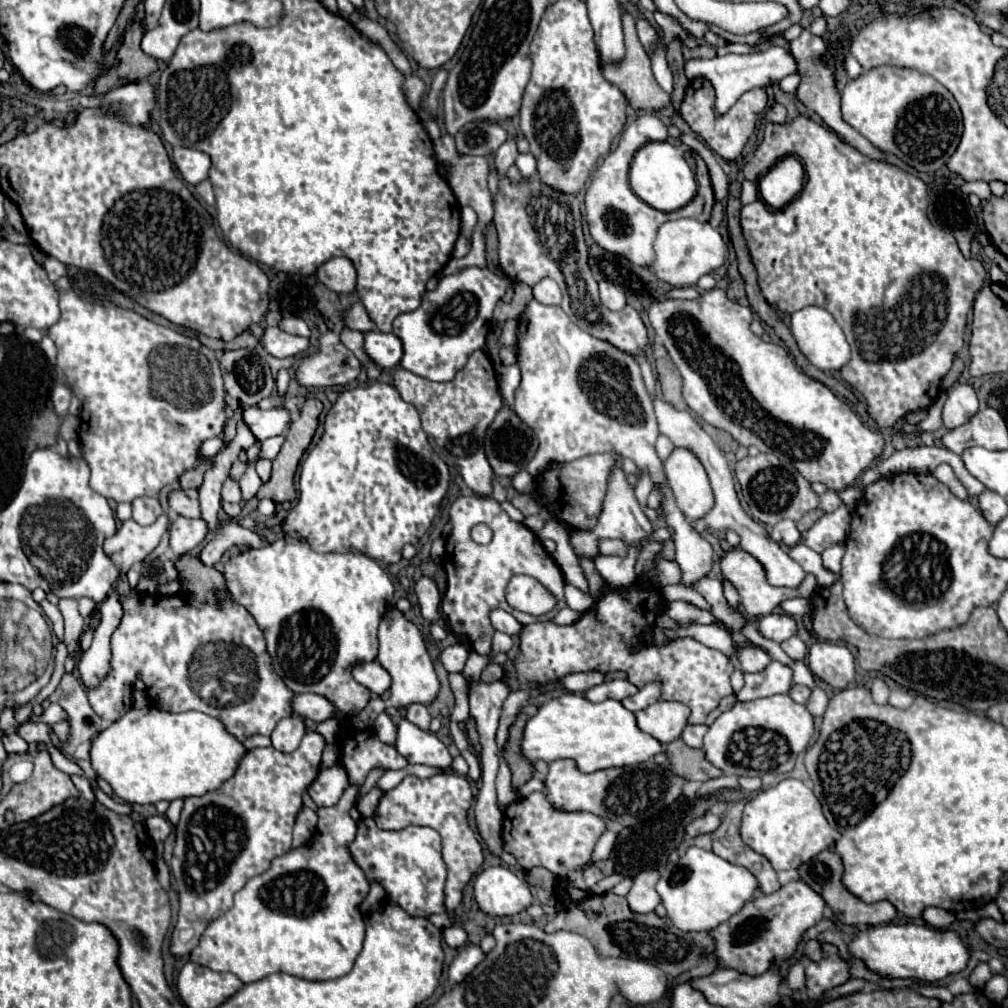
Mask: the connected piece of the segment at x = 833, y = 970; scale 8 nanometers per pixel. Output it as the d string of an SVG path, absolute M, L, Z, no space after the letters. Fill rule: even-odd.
M822 944L824 958L820 962L810 962L806 968L806 994L808 998L820 998L824 990L844 984L848 976L848 964L838 956L832 944Z

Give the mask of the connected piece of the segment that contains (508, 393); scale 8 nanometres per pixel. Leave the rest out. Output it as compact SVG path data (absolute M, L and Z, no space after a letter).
M498 366L498 380L500 380L500 392L502 398L508 406L512 406L514 402L514 390L520 384L520 370L518 366Z

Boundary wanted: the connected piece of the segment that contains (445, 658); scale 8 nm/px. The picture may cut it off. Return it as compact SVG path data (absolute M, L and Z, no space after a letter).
M462 644L448 646L440 652L440 660L448 672L462 672L468 658L468 650Z

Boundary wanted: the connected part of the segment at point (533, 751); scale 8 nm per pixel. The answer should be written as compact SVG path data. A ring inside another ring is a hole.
M562 694L548 700L538 712L526 722L520 744L522 756L530 762L544 760L554 762L570 758L576 762L580 772L596 772L614 766L630 766L646 762L648 758L662 752L662 744L650 734L636 726L636 718L618 700L606 700L600 704L588 702L580 694Z

